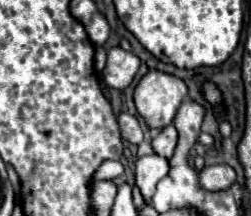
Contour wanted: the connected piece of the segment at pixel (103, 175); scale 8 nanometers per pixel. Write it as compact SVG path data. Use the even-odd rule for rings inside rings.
M103 161L97 169L97 173L93 173L93 181L101 181L101 179L117 179L123 175L123 165L119 161Z

